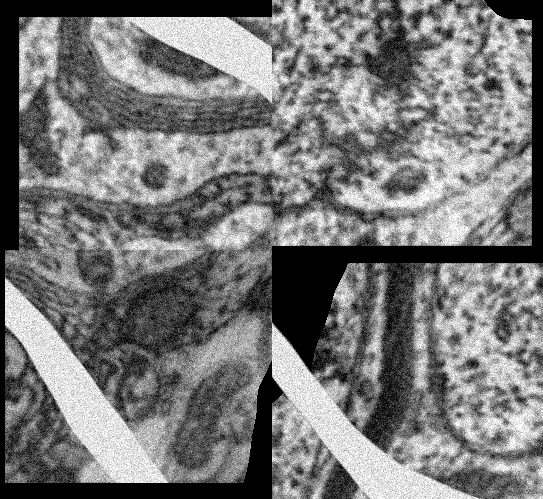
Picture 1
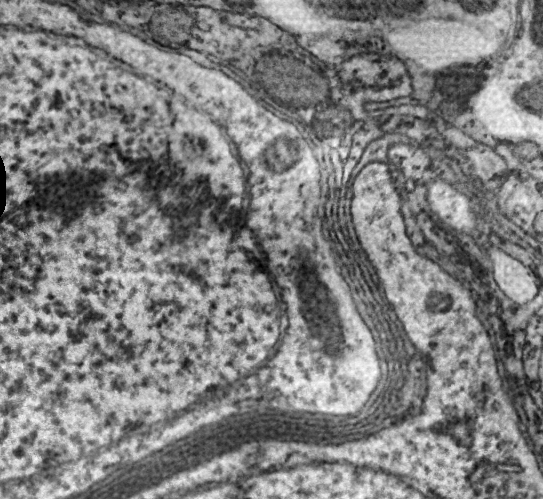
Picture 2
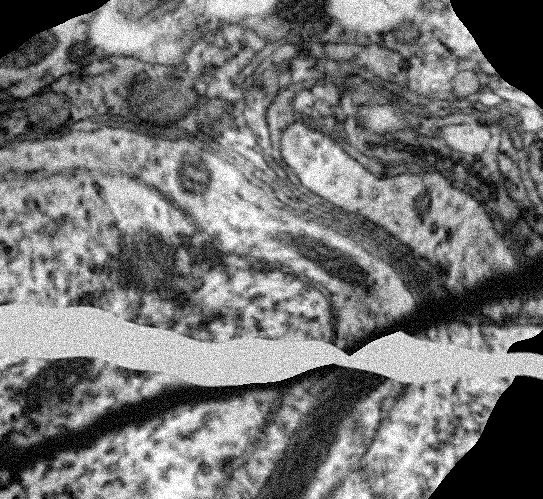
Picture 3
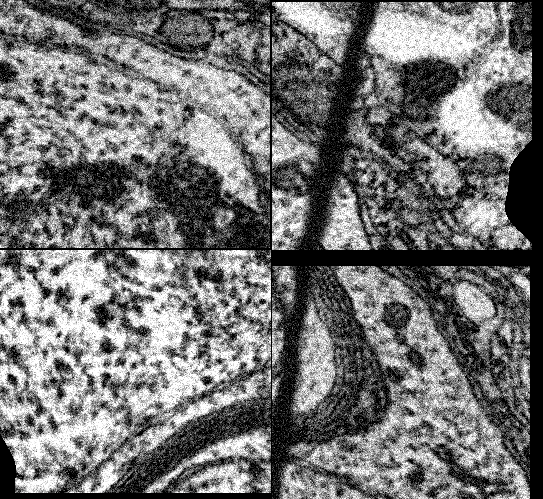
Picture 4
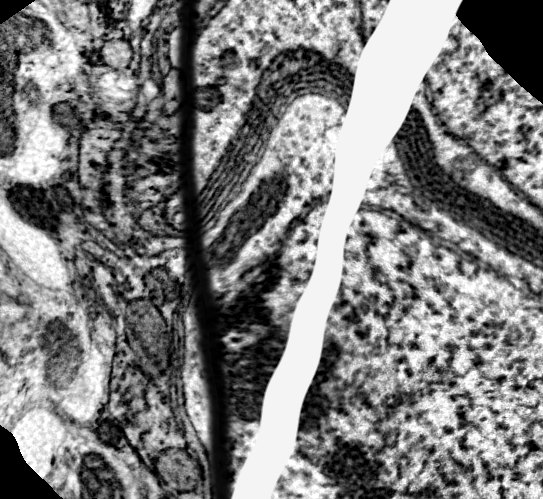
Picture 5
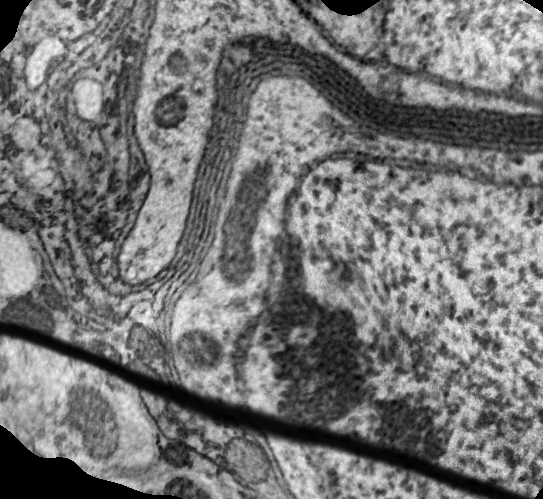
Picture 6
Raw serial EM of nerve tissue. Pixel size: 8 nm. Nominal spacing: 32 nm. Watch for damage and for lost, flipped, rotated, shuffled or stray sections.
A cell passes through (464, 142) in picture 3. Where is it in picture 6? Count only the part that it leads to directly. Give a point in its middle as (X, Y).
(89, 98)

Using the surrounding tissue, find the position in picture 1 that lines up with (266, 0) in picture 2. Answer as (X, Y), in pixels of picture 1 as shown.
(246, 325)

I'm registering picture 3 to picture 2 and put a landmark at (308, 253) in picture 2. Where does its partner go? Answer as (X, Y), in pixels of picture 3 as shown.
(301, 236)

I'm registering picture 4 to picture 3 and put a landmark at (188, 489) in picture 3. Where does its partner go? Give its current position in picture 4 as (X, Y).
(104, 433)

